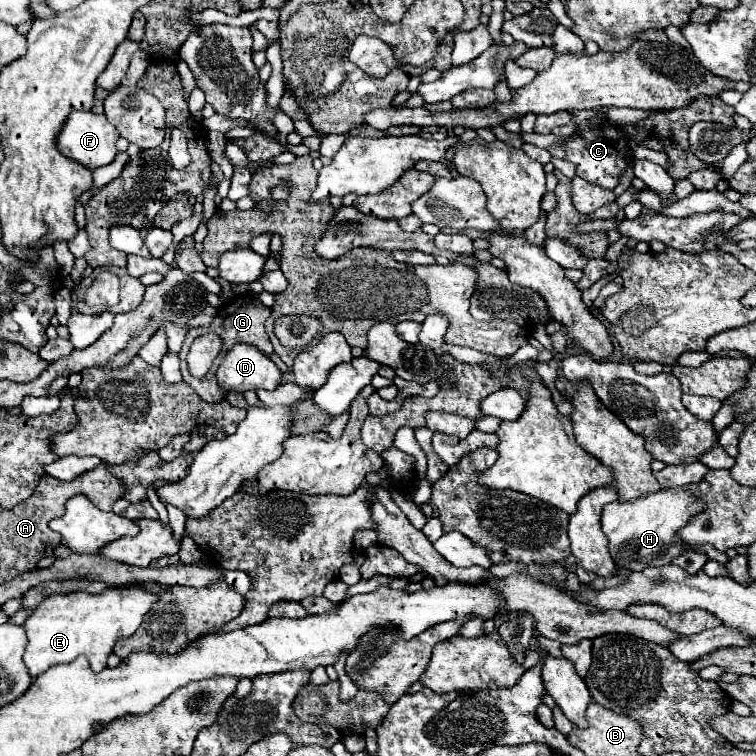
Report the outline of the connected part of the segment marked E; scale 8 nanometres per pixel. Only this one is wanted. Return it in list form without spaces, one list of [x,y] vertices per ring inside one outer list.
[[[111,587],[99,595],[77,591],[69,595],[45,597],[23,625],[29,639],[23,655],[29,675],[35,679],[47,667],[55,663],[71,663],[79,655],[87,657],[93,673],[103,671],[107,667],[107,657],[111,655],[115,643],[135,633],[135,629],[141,625],[145,613],[155,601],[157,595],[141,587]]]

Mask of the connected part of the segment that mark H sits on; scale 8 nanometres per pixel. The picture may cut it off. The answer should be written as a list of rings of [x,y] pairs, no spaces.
[[[683,487],[661,489],[629,503],[613,501],[605,505],[601,523],[603,533],[609,539],[609,551],[615,565],[625,571],[641,571],[645,567],[669,565],[677,555],[683,553],[683,545],[677,539],[677,531],[685,527],[687,521],[701,509],[703,505]]]

